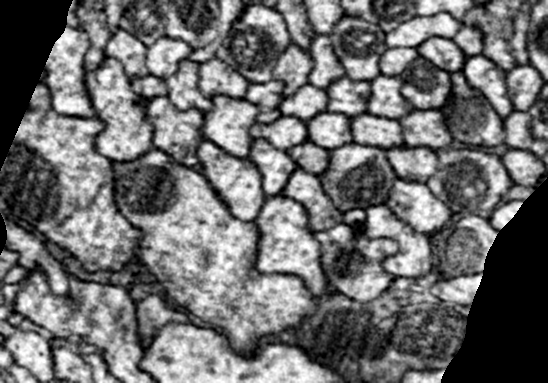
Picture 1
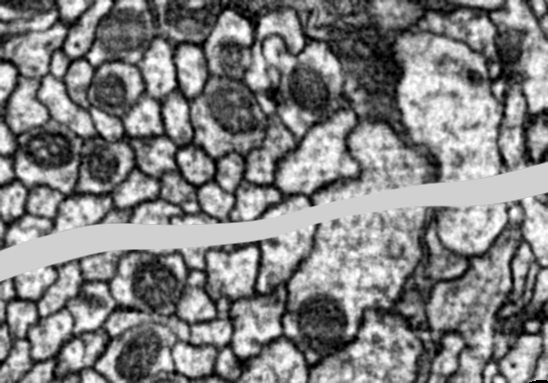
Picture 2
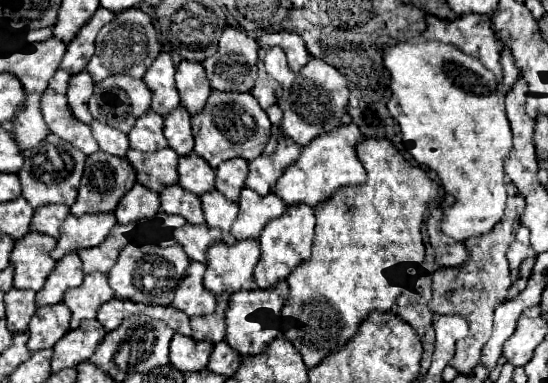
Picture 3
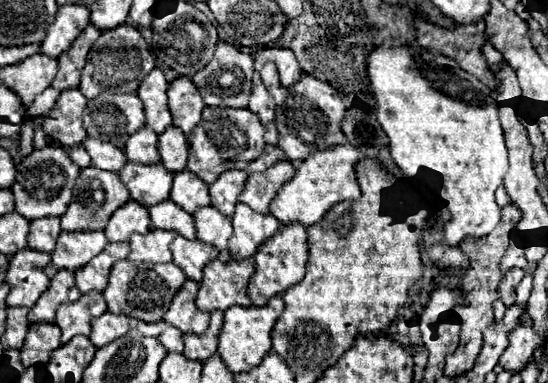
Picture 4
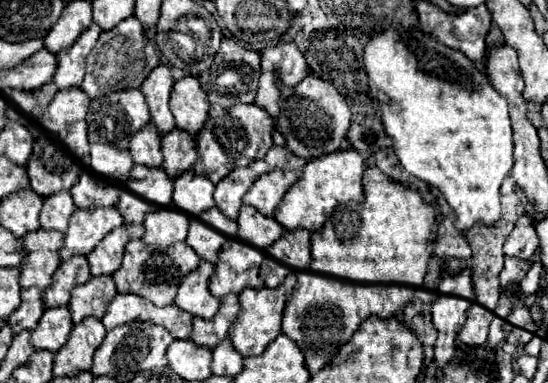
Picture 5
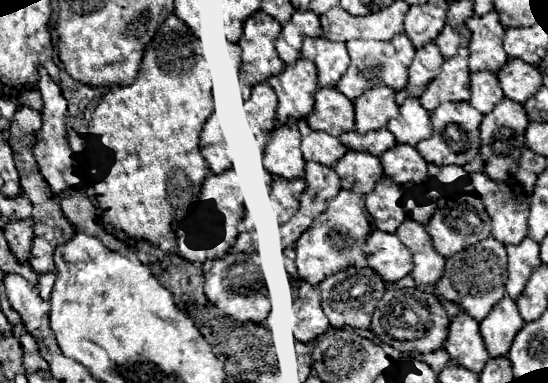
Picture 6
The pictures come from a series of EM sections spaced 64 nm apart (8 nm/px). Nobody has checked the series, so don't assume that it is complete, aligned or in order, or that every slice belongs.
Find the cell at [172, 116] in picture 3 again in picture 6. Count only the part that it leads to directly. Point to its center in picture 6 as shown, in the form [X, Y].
[387, 213]

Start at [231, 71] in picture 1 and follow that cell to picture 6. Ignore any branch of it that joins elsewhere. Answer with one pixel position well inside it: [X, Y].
[331, 59]

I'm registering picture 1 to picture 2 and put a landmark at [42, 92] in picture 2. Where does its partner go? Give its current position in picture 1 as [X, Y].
[445, 15]

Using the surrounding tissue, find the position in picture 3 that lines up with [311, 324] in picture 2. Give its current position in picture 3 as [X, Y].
[310, 318]

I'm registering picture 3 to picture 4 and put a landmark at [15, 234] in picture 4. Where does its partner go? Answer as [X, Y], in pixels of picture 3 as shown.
[22, 221]

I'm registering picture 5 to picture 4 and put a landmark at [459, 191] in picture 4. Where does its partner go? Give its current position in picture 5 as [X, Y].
[463, 186]

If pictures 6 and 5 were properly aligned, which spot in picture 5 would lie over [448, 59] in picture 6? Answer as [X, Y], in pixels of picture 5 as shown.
[83, 258]

